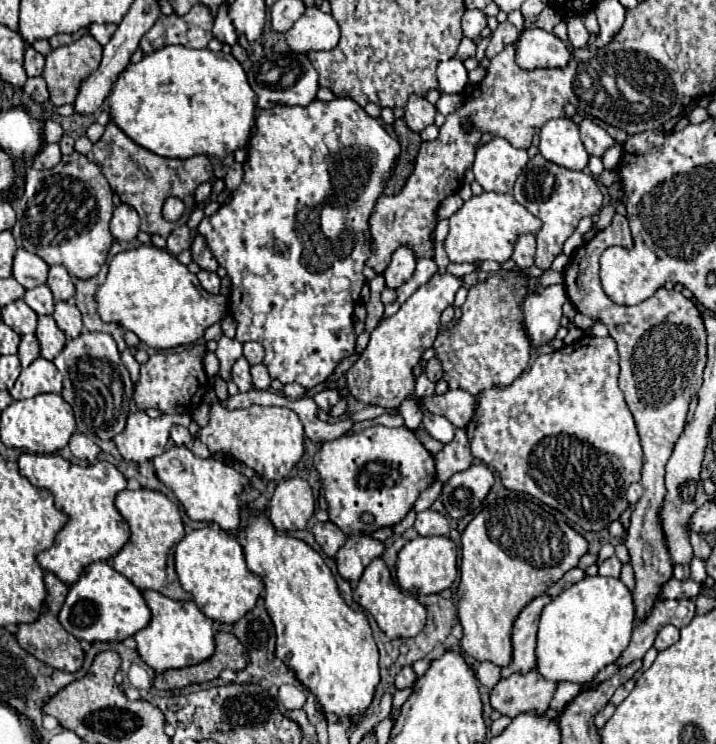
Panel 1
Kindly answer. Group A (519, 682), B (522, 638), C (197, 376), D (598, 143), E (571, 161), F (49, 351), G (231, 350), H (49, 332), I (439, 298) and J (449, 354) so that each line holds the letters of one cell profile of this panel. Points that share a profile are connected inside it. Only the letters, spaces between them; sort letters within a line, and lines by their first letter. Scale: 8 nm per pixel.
A
B
C
D
E
F H
G
I
J

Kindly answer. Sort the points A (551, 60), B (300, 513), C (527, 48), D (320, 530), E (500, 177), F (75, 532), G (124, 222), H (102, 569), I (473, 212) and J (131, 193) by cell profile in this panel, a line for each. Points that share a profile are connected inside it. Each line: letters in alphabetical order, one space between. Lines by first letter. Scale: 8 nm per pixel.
A C
B
D
E
F
G
H
I
J

